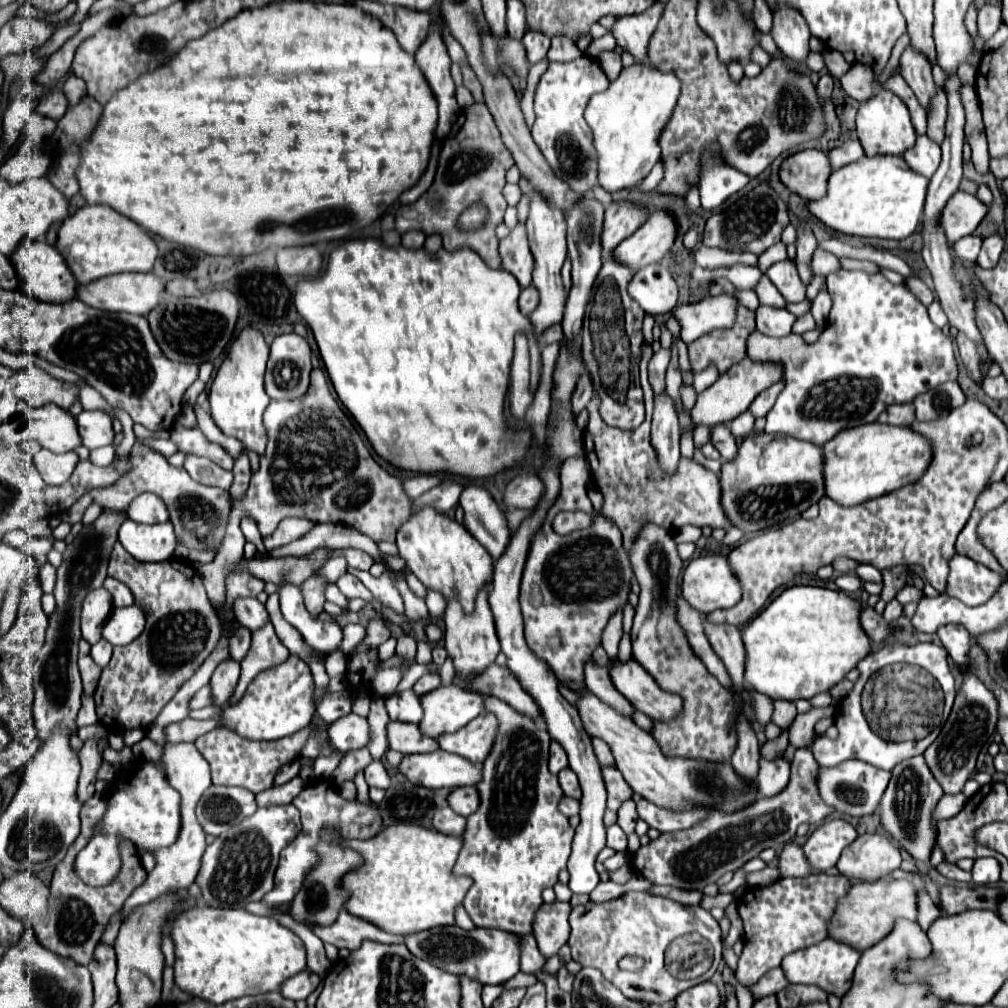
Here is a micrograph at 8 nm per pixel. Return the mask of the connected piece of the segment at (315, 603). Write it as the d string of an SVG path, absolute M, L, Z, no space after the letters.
M312 576L308 578L300 588L304 592L304 604L306 604L306 610L312 614L312 616L318 616L322 610L324 610L324 602L326 602L326 596L324 596L324 590L328 586L328 580L324 576Z

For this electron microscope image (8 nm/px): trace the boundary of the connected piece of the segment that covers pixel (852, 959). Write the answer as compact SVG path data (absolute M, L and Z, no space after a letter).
M826 938L822 940L820 944L814 944L806 950L798 950L798 952L792 952L788 954L780 968L784 970L786 978L790 984L810 984L810 986L818 986L822 988L824 992L828 994L834 994L834 996L844 996L850 986L852 986L852 978L854 978L854 968L860 960L860 952L850 948L848 944L842 944L842 942L836 942L832 938Z

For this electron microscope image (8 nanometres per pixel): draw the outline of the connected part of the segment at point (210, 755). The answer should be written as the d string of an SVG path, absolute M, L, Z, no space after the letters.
M210 730L194 740L198 752L208 760L212 770L212 782L214 784L230 784L230 786L242 786L254 794L266 790L272 786L276 772L296 758L300 758L304 744L308 742L310 730L300 730L298 734L292 734L290 738L280 738L278 742L250 742L248 738L242 738L234 734L232 730Z

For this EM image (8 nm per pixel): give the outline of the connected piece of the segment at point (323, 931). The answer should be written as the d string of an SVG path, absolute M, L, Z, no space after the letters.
M340 910L338 918L332 924L328 924L328 926L312 926L312 930L322 942L330 942L336 948L348 948L348 950L356 950L362 944L362 940L404 942L402 936L388 934L388 932L376 928L374 924L364 922L364 920L348 914L346 910Z

